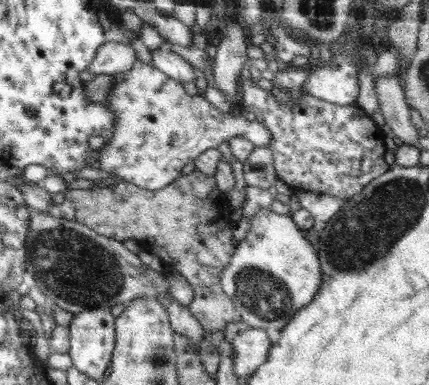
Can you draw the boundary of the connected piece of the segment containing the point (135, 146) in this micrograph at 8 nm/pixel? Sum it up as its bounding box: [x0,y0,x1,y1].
[92,59,271,189]

